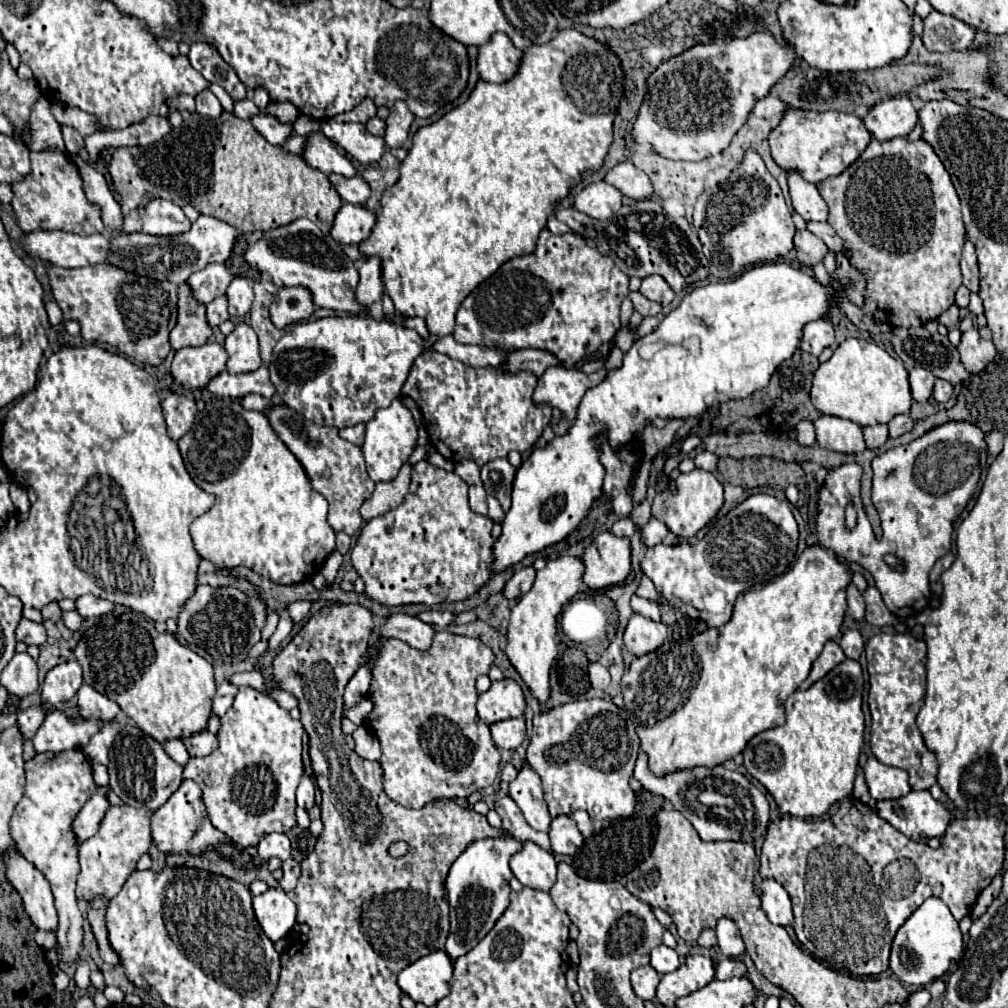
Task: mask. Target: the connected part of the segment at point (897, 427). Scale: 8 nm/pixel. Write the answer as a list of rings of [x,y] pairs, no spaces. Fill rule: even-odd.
[[[894,416],[890,422],[888,422],[888,432],[890,432],[890,438],[898,438],[902,436],[904,432],[912,430],[914,422],[910,416]]]

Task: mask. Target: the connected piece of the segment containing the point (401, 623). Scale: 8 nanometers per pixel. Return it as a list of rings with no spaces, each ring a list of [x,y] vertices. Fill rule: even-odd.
[[[390,614],[384,624],[374,628],[374,636],[386,636],[386,638],[398,638],[412,648],[428,650],[432,644],[434,628],[430,624],[424,624],[420,618],[408,616],[408,614]]]

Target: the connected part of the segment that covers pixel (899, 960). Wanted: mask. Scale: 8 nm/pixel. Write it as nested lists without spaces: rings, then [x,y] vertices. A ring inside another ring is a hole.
[[[932,896],[924,900],[922,906],[896,932],[896,938],[892,942],[890,968],[894,970],[900,982],[914,984],[914,986],[926,986],[932,980],[942,978],[948,970],[952,970],[956,962],[960,960],[962,950],[964,950],[964,940],[962,940],[958,922],[954,920],[946,904]]]

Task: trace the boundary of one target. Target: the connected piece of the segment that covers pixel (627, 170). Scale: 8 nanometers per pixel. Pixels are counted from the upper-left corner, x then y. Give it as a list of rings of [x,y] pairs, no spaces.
[[[632,162],[616,164],[604,180],[614,188],[618,188],[624,196],[634,200],[646,200],[654,196],[654,186],[650,184],[650,178]]]

